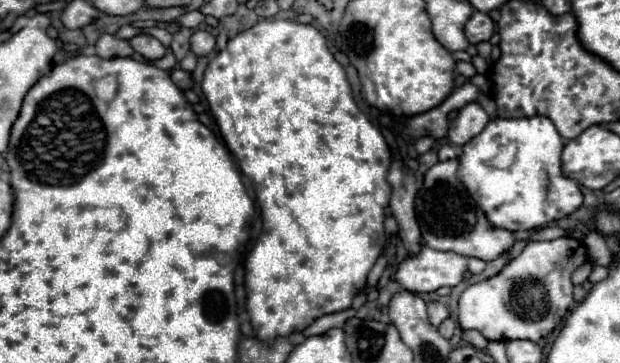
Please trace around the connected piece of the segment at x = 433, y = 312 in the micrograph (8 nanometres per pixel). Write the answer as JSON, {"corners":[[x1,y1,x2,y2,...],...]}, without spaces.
{"corners":[[434,301,434,303,428,303,428,317,430,317,430,323,434,327,438,327,444,319,450,317,450,311,448,311,448,307,444,303]]}

